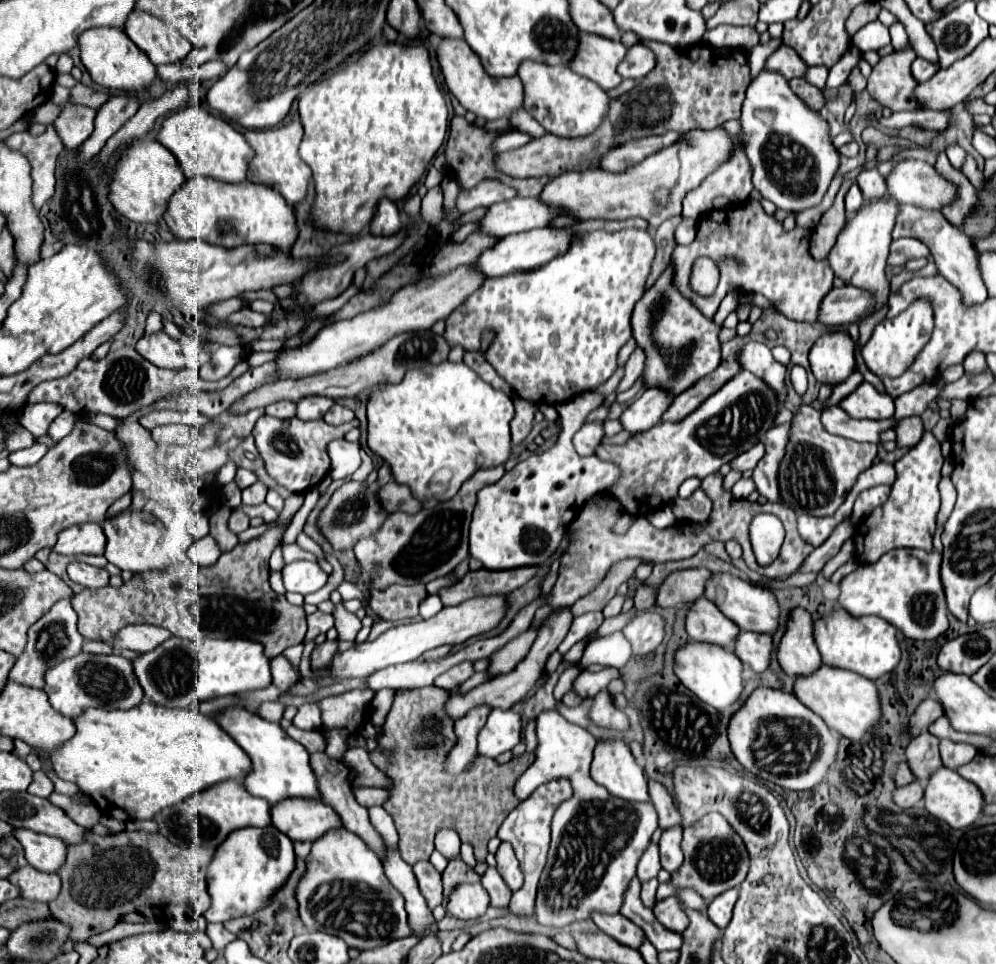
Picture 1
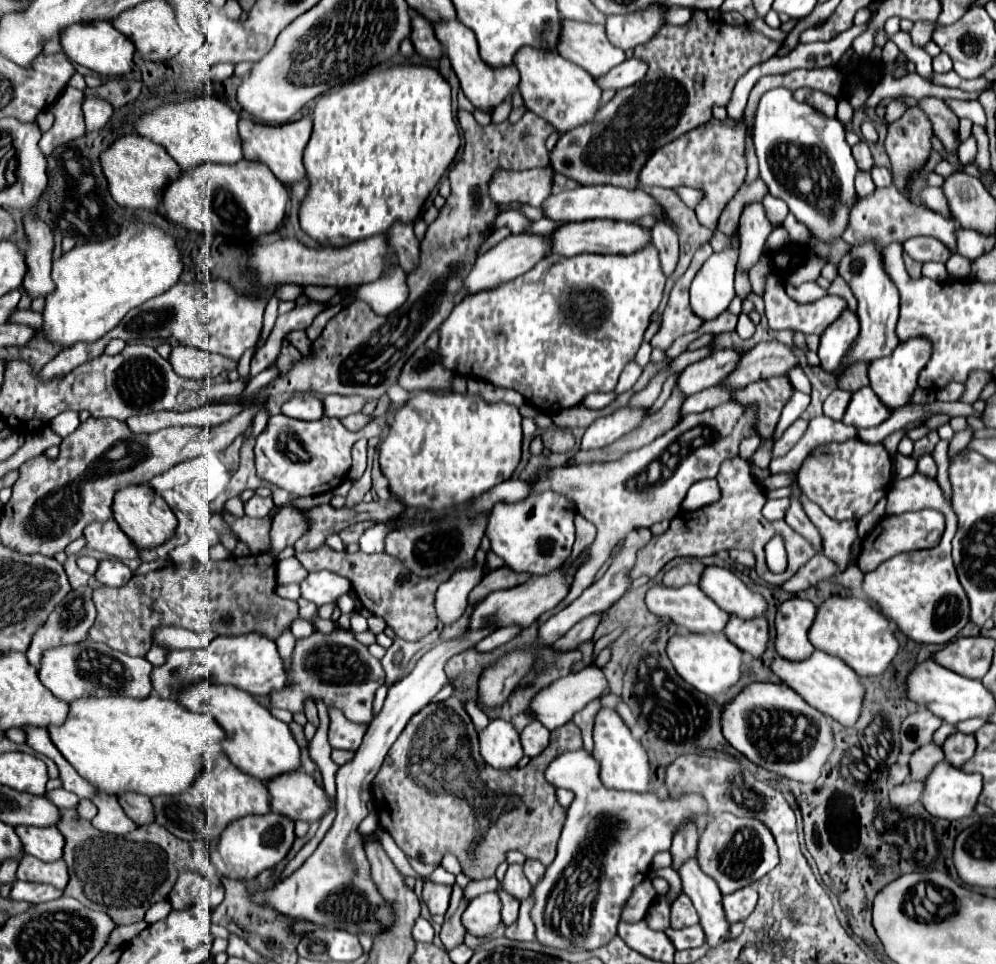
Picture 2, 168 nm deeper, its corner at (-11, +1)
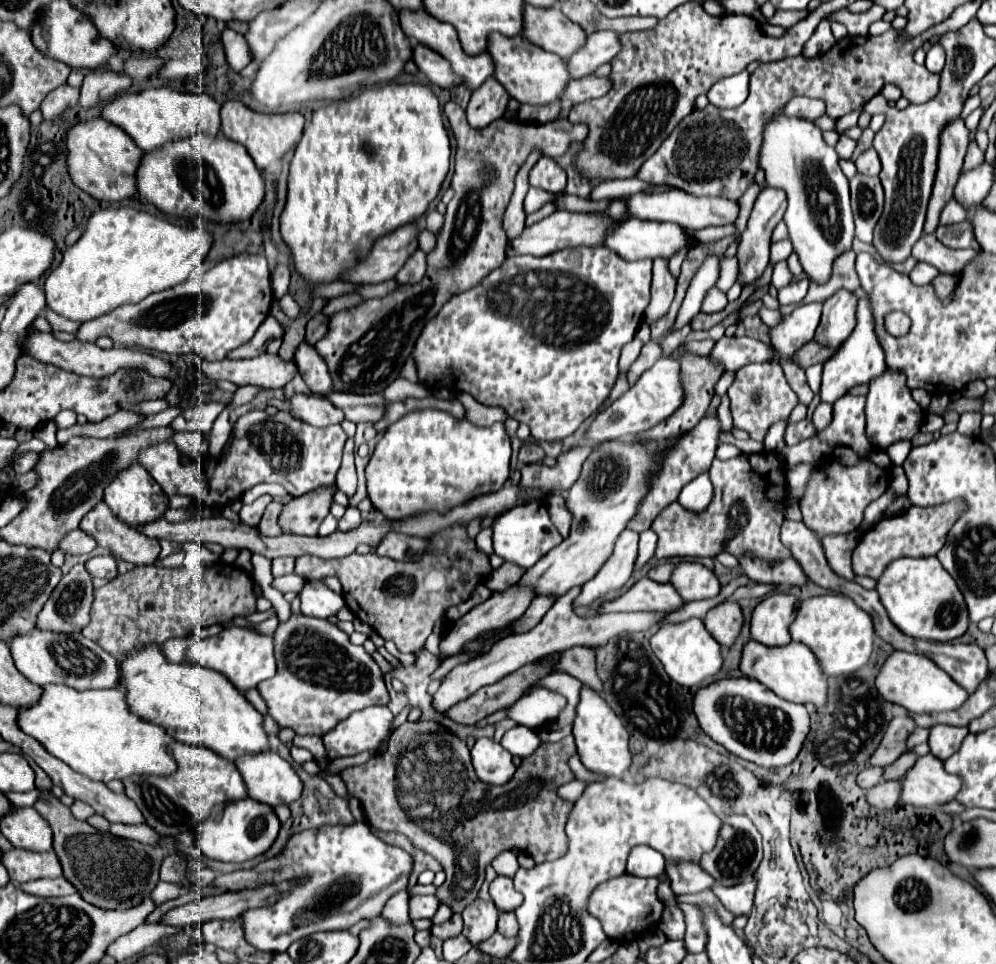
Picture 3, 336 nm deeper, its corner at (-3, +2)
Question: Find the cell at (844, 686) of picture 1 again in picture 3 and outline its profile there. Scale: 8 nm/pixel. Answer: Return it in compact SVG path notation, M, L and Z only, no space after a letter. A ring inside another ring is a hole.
M749 640L743 646L739 670L743 672L743 676L755 678L757 682L765 684L771 692L779 694L787 702L815 704L819 708L827 704L827 682L823 678L823 670L819 668L813 652L799 642L791 642L787 644L787 648L767 648L765 644Z

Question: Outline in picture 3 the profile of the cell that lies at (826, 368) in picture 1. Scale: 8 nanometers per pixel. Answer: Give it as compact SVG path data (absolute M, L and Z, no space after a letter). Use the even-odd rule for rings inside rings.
M849 290L835 292L831 298L823 302L823 316L815 340L823 346L839 348L857 324L855 312L857 312L857 296Z

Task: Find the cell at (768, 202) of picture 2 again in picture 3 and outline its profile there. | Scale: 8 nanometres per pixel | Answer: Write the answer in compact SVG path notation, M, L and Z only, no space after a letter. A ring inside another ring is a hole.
M765 188L765 190L759 194L759 198L757 198L757 202L755 202L755 206L753 206L753 212L751 212L751 216L749 216L749 220L747 220L747 228L745 228L745 232L741 234L741 242L739 242L739 246L737 246L737 260L739 260L737 282L739 282L741 286L755 282L755 280L763 274L763 270L767 268L767 264L769 264L771 232L773 232L773 228L781 222L785 210L787 210L787 196L785 196L783 190L779 190L779 188Z

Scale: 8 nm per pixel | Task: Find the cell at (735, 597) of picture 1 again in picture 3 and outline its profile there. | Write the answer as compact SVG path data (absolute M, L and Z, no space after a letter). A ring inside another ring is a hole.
M679 562L669 582L687 602L705 600L719 594L717 576L699 562Z

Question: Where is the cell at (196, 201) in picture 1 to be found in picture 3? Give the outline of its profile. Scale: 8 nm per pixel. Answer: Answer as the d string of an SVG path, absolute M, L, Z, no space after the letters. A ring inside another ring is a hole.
M223 134L219 136L189 136L187 140L177 140L175 144L165 144L159 152L145 152L139 160L137 168L137 192L141 198L153 202L161 212L179 214L179 216L201 216L205 220L215 222L241 222L251 218L251 214L259 208L265 196L265 182L261 172L255 168L251 156L241 144L227 140Z

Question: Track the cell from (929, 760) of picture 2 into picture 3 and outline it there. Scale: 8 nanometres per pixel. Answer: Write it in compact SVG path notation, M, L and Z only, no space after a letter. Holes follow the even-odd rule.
M903 754L899 756L893 764L885 766L883 770L883 780L901 780L903 774L907 772L907 768L911 768L917 760L917 754Z

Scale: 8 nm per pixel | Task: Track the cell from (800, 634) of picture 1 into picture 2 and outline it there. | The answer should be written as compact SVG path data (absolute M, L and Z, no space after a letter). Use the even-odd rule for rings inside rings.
M793 597L779 605L775 627L777 627L777 653L787 661L805 661L813 655L815 647L809 641L809 629L815 621L817 607L807 601Z

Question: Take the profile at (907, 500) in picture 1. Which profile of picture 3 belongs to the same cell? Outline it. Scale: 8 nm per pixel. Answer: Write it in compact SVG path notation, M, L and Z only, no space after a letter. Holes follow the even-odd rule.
M909 508L905 514L899 516L889 516L883 518L879 524L875 524L859 542L859 546L853 552L853 570L859 576L869 576L869 578L879 578L883 570L887 568L889 562L897 558L925 558L925 556L935 556L955 524L955 520L963 514L961 508L947 510L947 508Z

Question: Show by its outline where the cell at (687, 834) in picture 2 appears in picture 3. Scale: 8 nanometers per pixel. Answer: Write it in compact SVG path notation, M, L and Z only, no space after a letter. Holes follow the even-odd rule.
M693 862L667 864L665 872L669 874L671 890L677 896L681 896L681 894L695 894L695 892L707 890L715 882L707 872L703 872L703 868L699 864L693 864Z

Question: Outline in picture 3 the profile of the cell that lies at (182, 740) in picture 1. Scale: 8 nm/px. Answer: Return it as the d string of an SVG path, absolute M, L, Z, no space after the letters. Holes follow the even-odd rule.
M47 684L33 706L17 710L17 726L75 772L97 780L123 780L131 774L169 776L177 764L167 746L173 738L155 724L149 724L127 710L121 688L75 690L67 684Z

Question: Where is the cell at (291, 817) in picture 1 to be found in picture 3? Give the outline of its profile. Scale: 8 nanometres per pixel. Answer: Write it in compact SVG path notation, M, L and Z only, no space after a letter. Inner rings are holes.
M271 750L263 752L263 756L243 756L243 760L235 760L235 766L247 784L249 798L257 802L277 806L301 796L303 784L297 772Z

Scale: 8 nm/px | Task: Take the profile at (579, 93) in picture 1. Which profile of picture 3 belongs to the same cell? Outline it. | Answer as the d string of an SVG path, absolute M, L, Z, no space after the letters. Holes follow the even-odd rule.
M493 32L491 40L487 40L487 52L495 60L495 80L499 80L505 90L511 94L511 98L519 100L521 104L549 104L559 100L559 94L565 90L569 82L569 74L565 68L565 62L545 52L543 48L531 44L523 36L503 36Z

